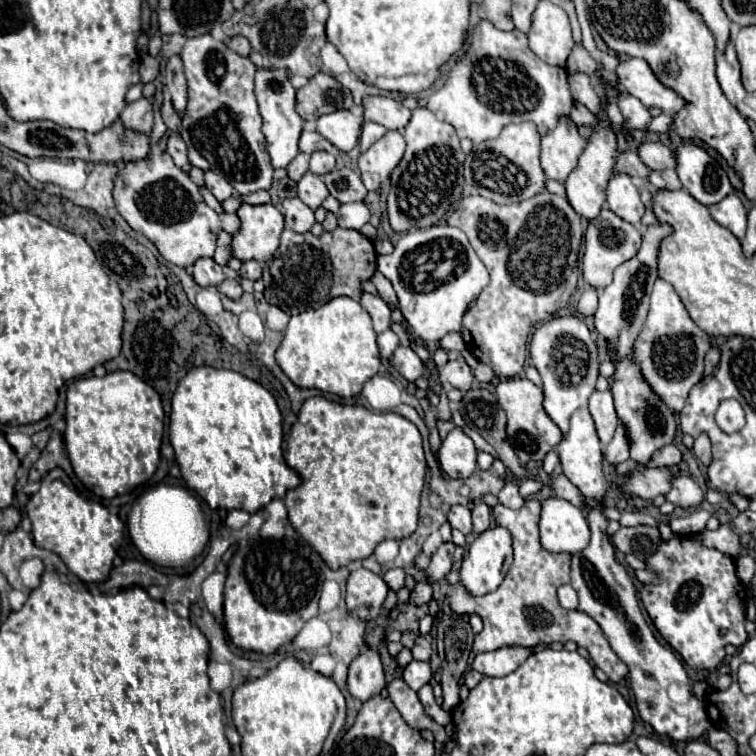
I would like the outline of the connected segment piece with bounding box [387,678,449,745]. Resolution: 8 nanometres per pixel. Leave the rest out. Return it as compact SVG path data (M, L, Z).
M395 678L393 682L387 684L387 690L389 690L389 698L393 700L395 708L401 712L401 716L405 718L405 722L415 728L415 730L431 730L435 740L446 744L447 734L445 734L445 728L439 726L429 714L425 714L425 708L417 696L415 690L411 690L401 678Z

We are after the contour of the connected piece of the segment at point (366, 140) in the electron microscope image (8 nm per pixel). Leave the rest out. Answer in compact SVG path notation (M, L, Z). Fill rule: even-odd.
M365 122L363 124L363 134L361 134L361 140L359 140L359 146L363 150L367 150L373 142L377 142L383 134L387 132L385 126L379 126L377 122Z

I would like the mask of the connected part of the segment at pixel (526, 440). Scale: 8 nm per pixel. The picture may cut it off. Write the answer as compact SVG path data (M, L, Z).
M505 378L497 384L495 396L507 416L507 440L515 448L515 454L523 464L529 460L543 460L545 454L561 440L561 430L543 410L543 390L527 378Z

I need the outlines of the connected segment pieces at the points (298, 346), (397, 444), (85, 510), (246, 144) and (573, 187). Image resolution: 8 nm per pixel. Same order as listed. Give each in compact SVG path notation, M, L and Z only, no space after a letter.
M337 296L325 302L319 308L305 310L297 316L291 316L285 330L285 338L277 350L277 364L299 388L317 388L323 392L339 394L343 398L355 396L361 392L361 386L375 374L381 372L381 358L377 348L377 332L373 330L371 316L349 296Z
M311 396L303 402L297 422L291 428L285 460L303 480L301 486L289 490L285 496L289 522L319 552L331 570L371 556L375 546L387 538L401 540L415 532L427 462L421 434L407 418L395 412L373 412L365 406L347 406L323 396Z
M41 480L41 488L27 502L27 516L33 524L33 540L39 548L61 556L67 568L83 582L105 582L117 550L125 540L127 527L115 514L95 500L85 500L63 480Z
M211 34L189 38L181 58L189 84L189 98L187 108L181 114L179 134L187 144L191 166L219 174L243 196L255 190L269 190L273 166L253 94L255 64L249 58L227 50L225 44Z
M597 114L597 118L601 120L601 124L597 124L593 128L593 136L587 142L585 152L579 158L577 168L569 174L565 188L567 188L567 200L573 206L573 210L587 218L587 220L595 220L599 216L599 210L605 206L605 190L607 190L607 182L613 176L613 166L615 166L615 154L617 154L617 140L615 140L615 132L611 128L611 122L603 116Z

